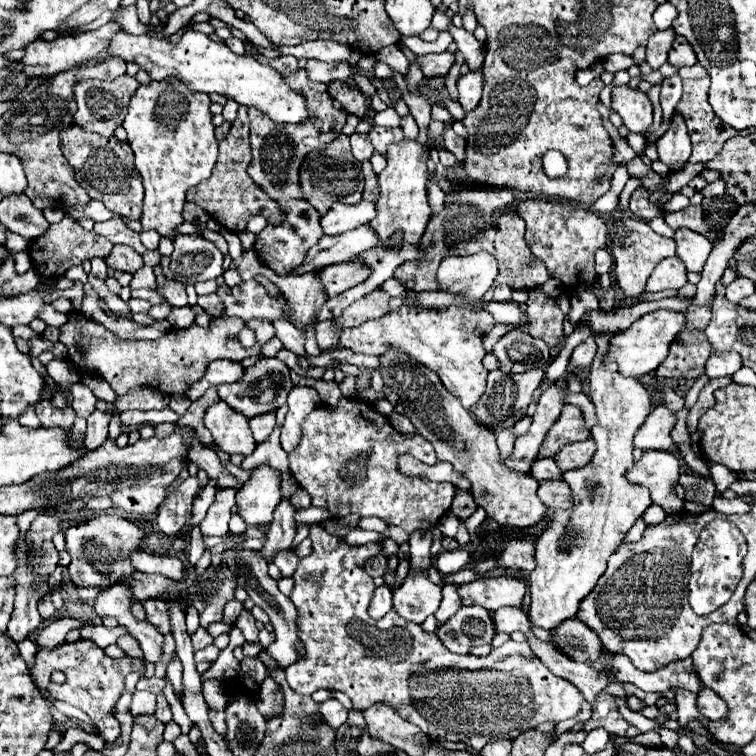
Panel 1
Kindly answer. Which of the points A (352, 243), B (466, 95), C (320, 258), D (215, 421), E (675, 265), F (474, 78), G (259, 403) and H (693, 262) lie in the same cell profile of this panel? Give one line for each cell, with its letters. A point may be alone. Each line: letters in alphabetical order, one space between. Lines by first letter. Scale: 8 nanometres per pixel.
A C
B F
D
E
G
H

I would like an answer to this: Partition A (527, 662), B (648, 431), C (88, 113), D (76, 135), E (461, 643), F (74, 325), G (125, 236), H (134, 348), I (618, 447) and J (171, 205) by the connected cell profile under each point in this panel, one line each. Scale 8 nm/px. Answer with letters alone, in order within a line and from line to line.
A
B
C
D
E
F H
G
I
J

